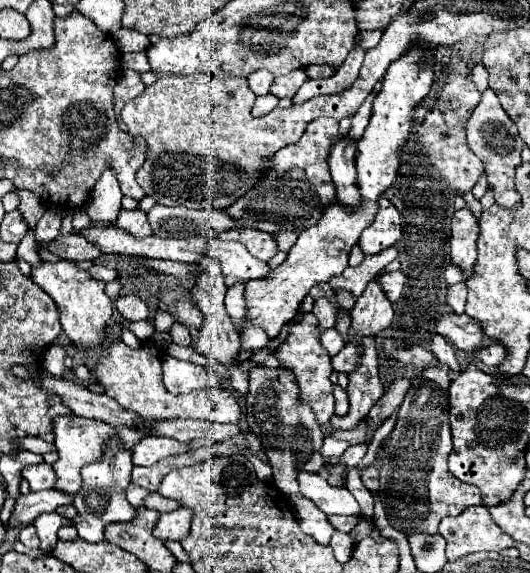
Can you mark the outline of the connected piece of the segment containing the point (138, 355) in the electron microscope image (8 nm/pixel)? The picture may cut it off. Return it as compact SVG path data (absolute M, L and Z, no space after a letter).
M123 341L111 343L101 351L101 363L97 363L93 375L105 389L109 397L113 397L121 407L139 413L147 421L157 419L203 419L217 423L237 423L241 415L241 407L237 397L223 389L201 389L191 395L173 395L163 385L161 373L163 353L149 341L143 341L141 349L129 349Z

